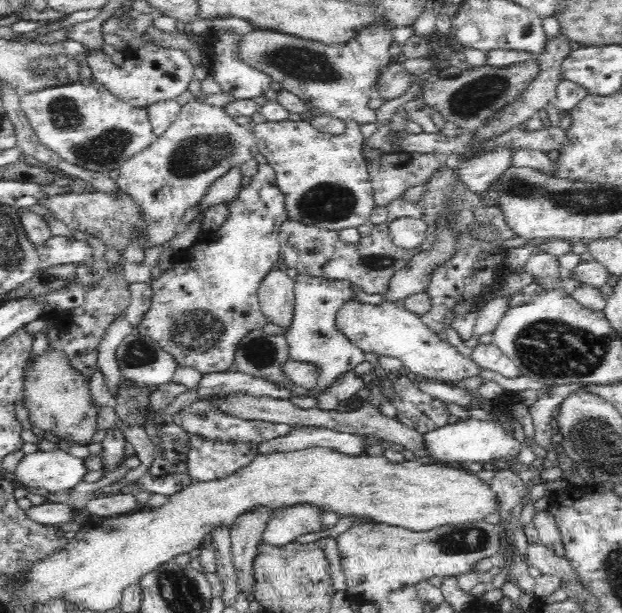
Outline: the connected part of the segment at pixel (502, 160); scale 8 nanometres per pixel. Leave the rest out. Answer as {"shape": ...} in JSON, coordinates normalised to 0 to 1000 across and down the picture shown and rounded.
{"shape":[[[823,237],[794,240],[752,264],[740,264],[736,251],[723,250],[719,253],[719,271],[730,281],[740,279],[740,294],[749,299],[762,316],[768,316],[778,339],[788,339],[799,330],[791,303],[796,294],[823,269],[826,248],[830,241]]]}

